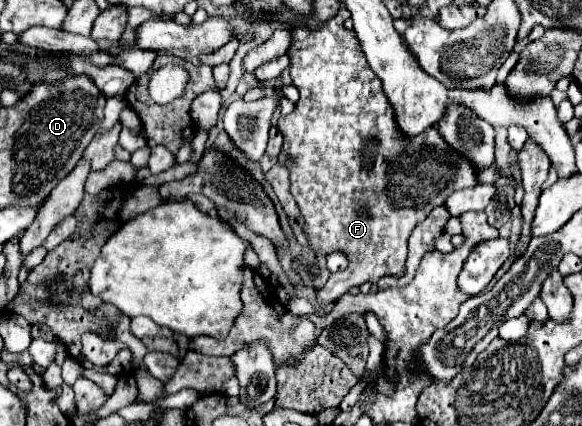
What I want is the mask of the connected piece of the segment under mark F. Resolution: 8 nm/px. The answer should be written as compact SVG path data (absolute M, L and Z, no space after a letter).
M341 16L331 18L319 30L291 28L289 32L293 38L287 50L291 58L289 72L301 98L295 104L295 112L281 118L277 126L285 136L281 154L287 156L289 152L295 160L295 168L291 168L291 194L301 208L309 246L316 255L325 257L333 250L341 250L349 256L349 266L343 272L331 274L319 290L319 300L329 304L341 298L351 286L363 282L375 284L383 276L403 276L407 238L413 228L455 190L479 184L479 170L471 160L459 156L459 152L451 152L433 126L411 140L399 132L399 126L395 126L395 110L383 92L383 84L369 68L355 32L343 26Z

